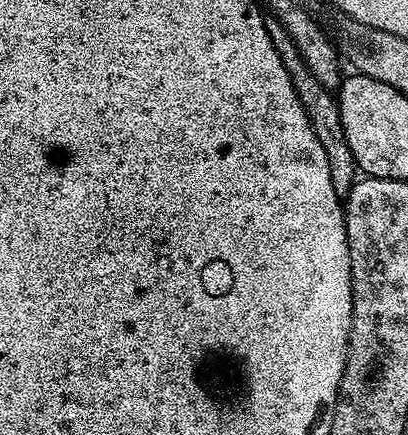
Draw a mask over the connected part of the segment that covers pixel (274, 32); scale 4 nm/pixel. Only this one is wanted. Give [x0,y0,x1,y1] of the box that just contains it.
[267,17,358,197]

